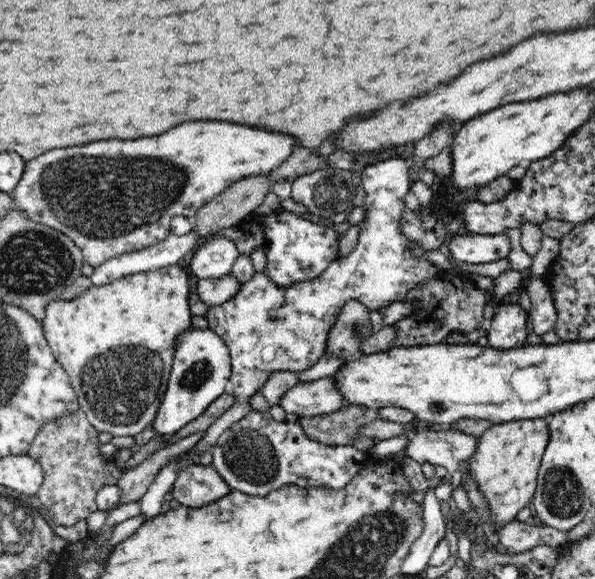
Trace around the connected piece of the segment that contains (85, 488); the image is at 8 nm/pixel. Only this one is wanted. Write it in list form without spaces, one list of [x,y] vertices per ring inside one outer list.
[[[79,409],[64,419],[46,423],[28,451],[28,455],[44,470],[44,481],[37,496],[56,526],[70,527],[86,520],[97,510],[97,491],[102,486],[116,484],[120,477],[122,471],[114,464],[113,458],[106,458],[98,452],[98,433]]]

